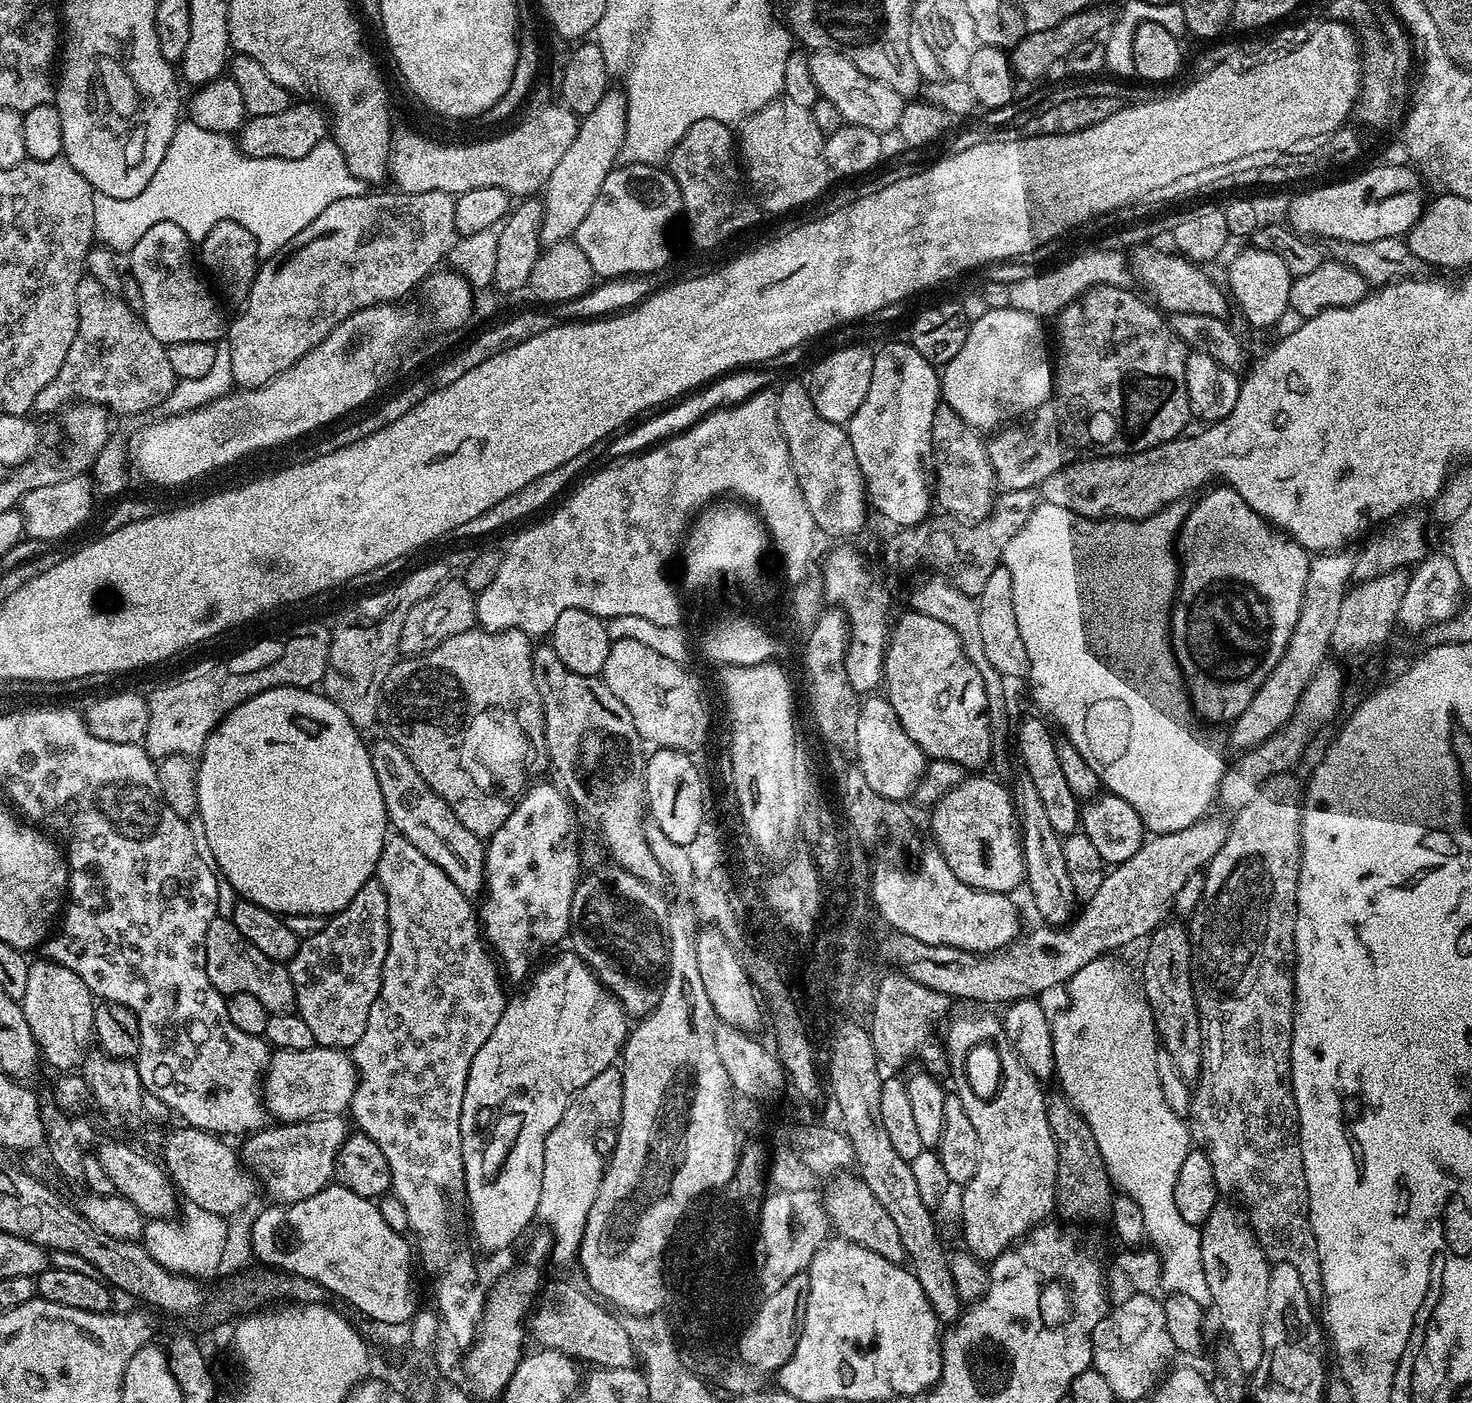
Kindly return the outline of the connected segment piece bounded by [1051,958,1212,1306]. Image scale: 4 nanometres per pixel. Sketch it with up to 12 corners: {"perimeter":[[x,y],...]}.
{"perimeter":[[1110,959],[1066,983],[1055,1079],[1138,1202],[1160,1283],[1211,1305],[1174,1206],[1190,1128],[1152,1011]]}

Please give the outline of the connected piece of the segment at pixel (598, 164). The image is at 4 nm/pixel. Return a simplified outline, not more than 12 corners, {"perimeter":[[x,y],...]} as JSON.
{"perimeter":[[627,95],[579,121],[542,189],[541,245],[575,237],[620,160]]}

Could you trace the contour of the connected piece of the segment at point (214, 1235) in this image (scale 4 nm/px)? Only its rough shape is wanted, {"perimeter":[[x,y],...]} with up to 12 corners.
{"perimeter":[[187,1205],[149,1219],[142,1242],[168,1272],[205,1278],[228,1244],[225,1217]]}

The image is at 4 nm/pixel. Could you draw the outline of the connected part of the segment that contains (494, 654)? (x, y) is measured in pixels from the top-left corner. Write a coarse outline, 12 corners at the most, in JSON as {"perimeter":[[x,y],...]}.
{"perimeter":[[473,626],[393,664],[378,720],[491,838],[549,767],[533,647]]}

